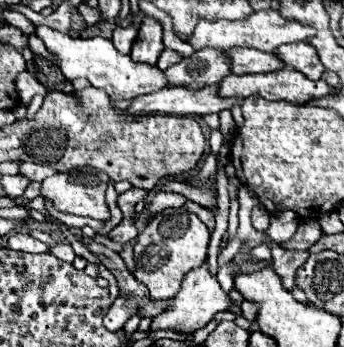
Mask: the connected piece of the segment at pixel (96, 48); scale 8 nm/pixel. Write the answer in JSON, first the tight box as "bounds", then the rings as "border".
{"bounds":[35,26,167,102],"border":[[[35,26],[35,36],[39,36],[45,42],[45,48],[59,60],[59,68],[67,80],[87,78],[91,82],[91,86],[105,90],[113,102],[131,100],[135,96],[149,94],[149,92],[155,92],[155,90],[161,90],[167,86],[167,80],[157,66],[133,62],[129,56],[117,52],[113,42],[107,38],[101,38],[101,36],[73,38],[69,34],[57,32],[49,26]]]}

